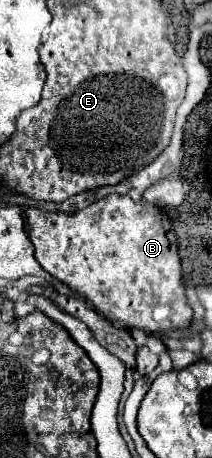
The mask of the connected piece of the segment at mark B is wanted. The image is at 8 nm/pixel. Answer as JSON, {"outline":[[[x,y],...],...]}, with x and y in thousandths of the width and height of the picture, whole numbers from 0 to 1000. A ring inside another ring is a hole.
{"outline":[[[514,424],[335,472],[127,459],[118,502],[203,590],[392,642],[514,703],[703,725],[854,721],[901,707],[910,681],[854,620],[825,507],[741,450]]]}

